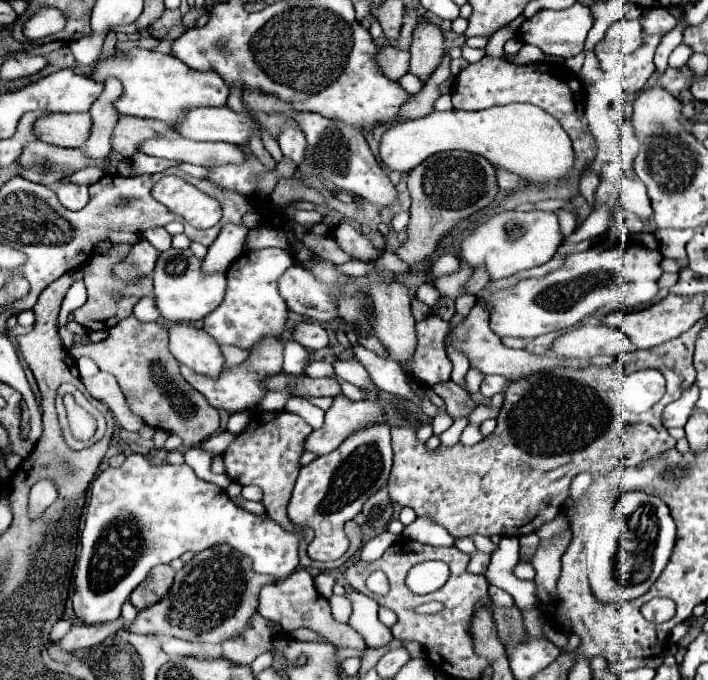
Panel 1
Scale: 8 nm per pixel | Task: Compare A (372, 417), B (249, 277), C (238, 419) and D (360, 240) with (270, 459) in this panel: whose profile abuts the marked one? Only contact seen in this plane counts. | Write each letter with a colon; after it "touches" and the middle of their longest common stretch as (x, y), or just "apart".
A: touches (305, 438)
B: apart
C: touches (247, 424)
D: apart

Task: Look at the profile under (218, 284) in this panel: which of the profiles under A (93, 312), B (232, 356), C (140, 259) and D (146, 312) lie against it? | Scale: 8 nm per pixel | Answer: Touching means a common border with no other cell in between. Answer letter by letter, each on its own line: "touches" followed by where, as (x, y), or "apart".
A: touches (152, 284)
B: apart
C: touches (154, 263)
D: touches (155, 305)

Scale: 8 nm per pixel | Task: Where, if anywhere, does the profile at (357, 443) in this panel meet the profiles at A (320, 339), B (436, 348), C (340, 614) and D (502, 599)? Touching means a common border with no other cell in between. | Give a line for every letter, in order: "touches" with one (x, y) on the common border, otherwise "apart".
A: apart
B: apart
C: apart
D: apart

